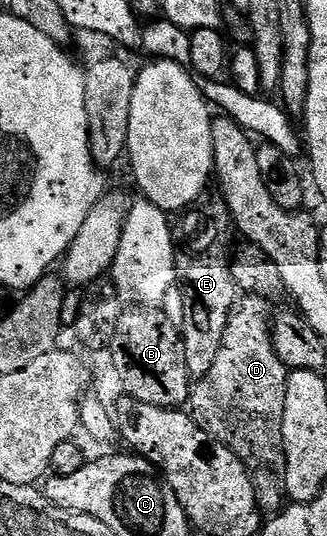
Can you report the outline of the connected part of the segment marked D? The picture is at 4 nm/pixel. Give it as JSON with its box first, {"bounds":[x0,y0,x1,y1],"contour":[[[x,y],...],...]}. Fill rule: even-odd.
{"bounds":[187,295,290,515],"contour":[[[252,295],[242,296],[234,303],[231,315],[227,319],[227,331],[223,331],[223,347],[219,347],[219,356],[211,366],[211,371],[207,371],[207,375],[200,377],[192,386],[187,409],[200,429],[226,445],[245,464],[253,480],[258,503],[266,514],[273,515],[287,501],[287,455],[283,443],[283,411],[287,403],[290,370],[281,362],[273,346],[269,305],[270,302],[266,298]]]}

